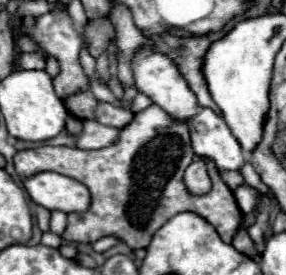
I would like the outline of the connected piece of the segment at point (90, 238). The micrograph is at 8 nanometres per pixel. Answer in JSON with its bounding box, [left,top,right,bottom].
[16,105,242,249]

